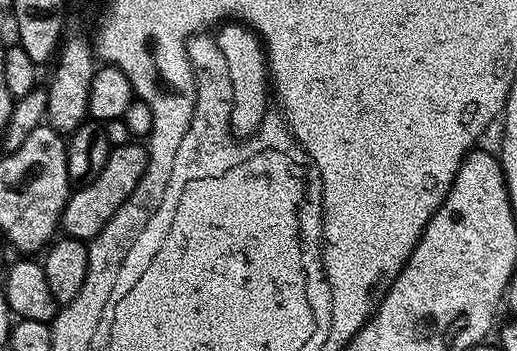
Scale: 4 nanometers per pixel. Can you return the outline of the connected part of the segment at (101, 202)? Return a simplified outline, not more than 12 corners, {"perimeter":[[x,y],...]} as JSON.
{"perimeter":[[112,147],[102,173],[69,194],[60,218],[85,241],[138,189],[147,150]]}

